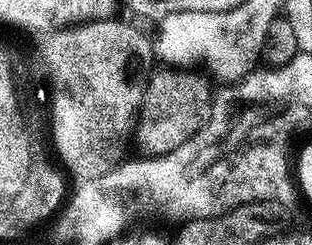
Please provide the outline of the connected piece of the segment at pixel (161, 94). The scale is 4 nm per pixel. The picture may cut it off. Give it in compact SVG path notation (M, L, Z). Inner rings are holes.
M158 66L158 69L149 76L150 73L144 80L144 91L136 109L136 120L138 116L138 148L142 151L139 153L143 157L153 158L176 150L176 146L184 146L184 142L188 142L192 134L196 134L205 126L206 119L210 116L212 91L210 92L209 86L206 85L207 77L194 70Z

